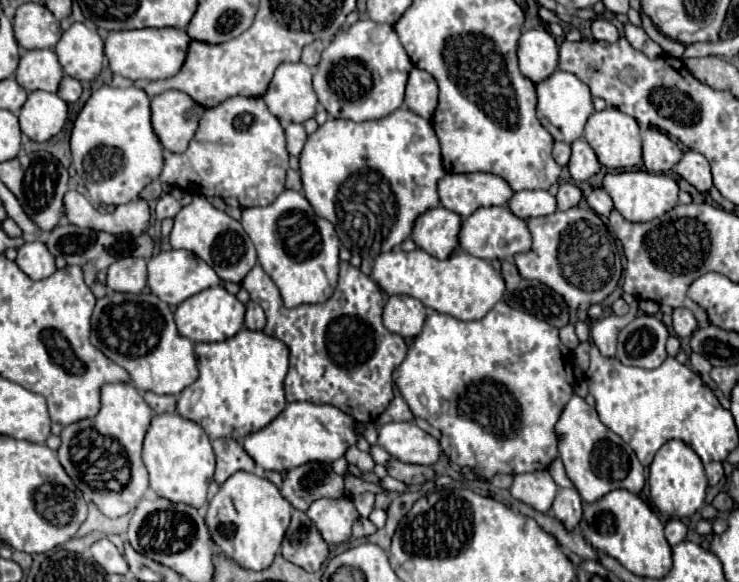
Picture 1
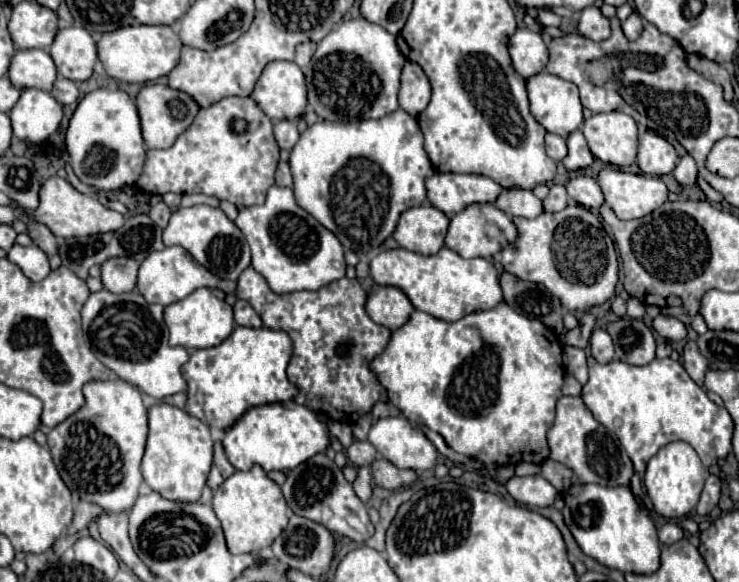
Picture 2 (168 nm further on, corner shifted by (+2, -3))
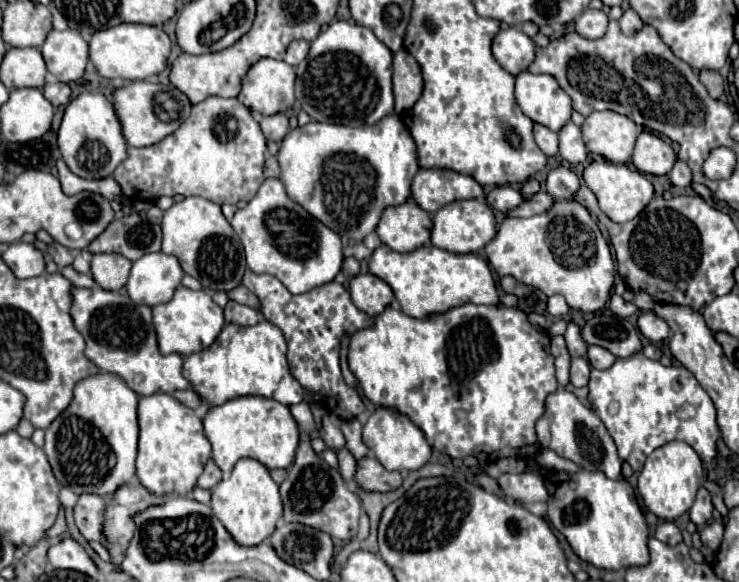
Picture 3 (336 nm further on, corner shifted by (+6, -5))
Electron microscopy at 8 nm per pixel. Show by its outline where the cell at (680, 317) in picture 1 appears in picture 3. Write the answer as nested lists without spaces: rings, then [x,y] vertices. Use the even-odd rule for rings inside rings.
[[[651,311],[641,313],[639,319],[637,319],[637,325],[639,325],[639,331],[643,333],[643,337],[647,337],[653,343],[663,341],[663,339],[667,339],[671,335],[669,325],[661,317],[657,317],[655,313],[651,313]]]

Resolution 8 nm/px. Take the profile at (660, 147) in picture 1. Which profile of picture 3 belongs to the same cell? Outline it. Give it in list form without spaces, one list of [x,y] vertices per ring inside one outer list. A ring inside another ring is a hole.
[[[643,131],[637,137],[635,151],[633,151],[633,165],[641,173],[649,175],[667,175],[677,161],[675,151],[669,143],[659,139],[651,131]]]

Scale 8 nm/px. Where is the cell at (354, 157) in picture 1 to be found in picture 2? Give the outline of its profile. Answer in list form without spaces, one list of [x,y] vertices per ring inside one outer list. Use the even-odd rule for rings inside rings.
[[[397,109],[381,119],[367,119],[357,123],[343,121],[317,121],[305,133],[291,151],[291,173],[295,181],[295,199],[299,207],[315,215],[315,219],[327,227],[345,249],[357,255],[375,253],[387,237],[393,235],[403,211],[421,207],[427,199],[425,179],[431,177],[433,165],[423,147],[423,133],[415,117]]]

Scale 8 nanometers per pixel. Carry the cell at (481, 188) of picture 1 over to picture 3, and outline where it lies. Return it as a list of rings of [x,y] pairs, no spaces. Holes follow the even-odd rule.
[[[419,169],[411,183],[411,197],[427,213],[439,211],[443,205],[457,199],[481,199],[481,185],[451,169]]]

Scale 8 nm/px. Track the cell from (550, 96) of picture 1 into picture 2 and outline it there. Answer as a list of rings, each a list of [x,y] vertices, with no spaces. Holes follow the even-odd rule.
[[[543,71],[543,73],[527,79],[527,91],[529,91],[531,115],[549,133],[555,133],[555,135],[567,139],[573,131],[577,131],[583,125],[583,105],[579,101],[579,89],[575,83],[565,81],[557,75],[551,75],[549,71]]]

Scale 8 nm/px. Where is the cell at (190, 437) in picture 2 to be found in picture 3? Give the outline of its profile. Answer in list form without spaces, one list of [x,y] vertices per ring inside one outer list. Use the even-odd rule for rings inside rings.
[[[153,393],[139,397],[139,449],[137,449],[137,477],[143,487],[159,495],[185,495],[195,487],[211,457],[211,443],[203,433],[203,423],[197,413],[179,403],[169,393]]]

